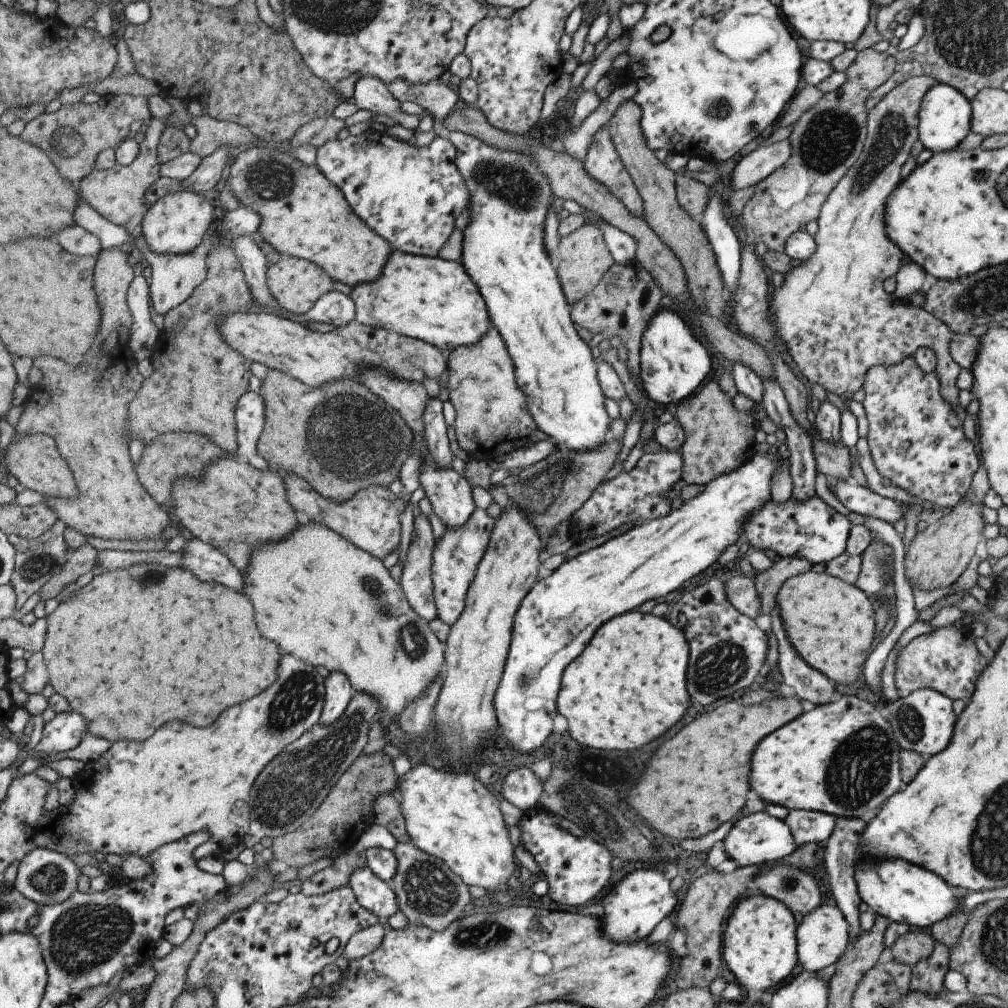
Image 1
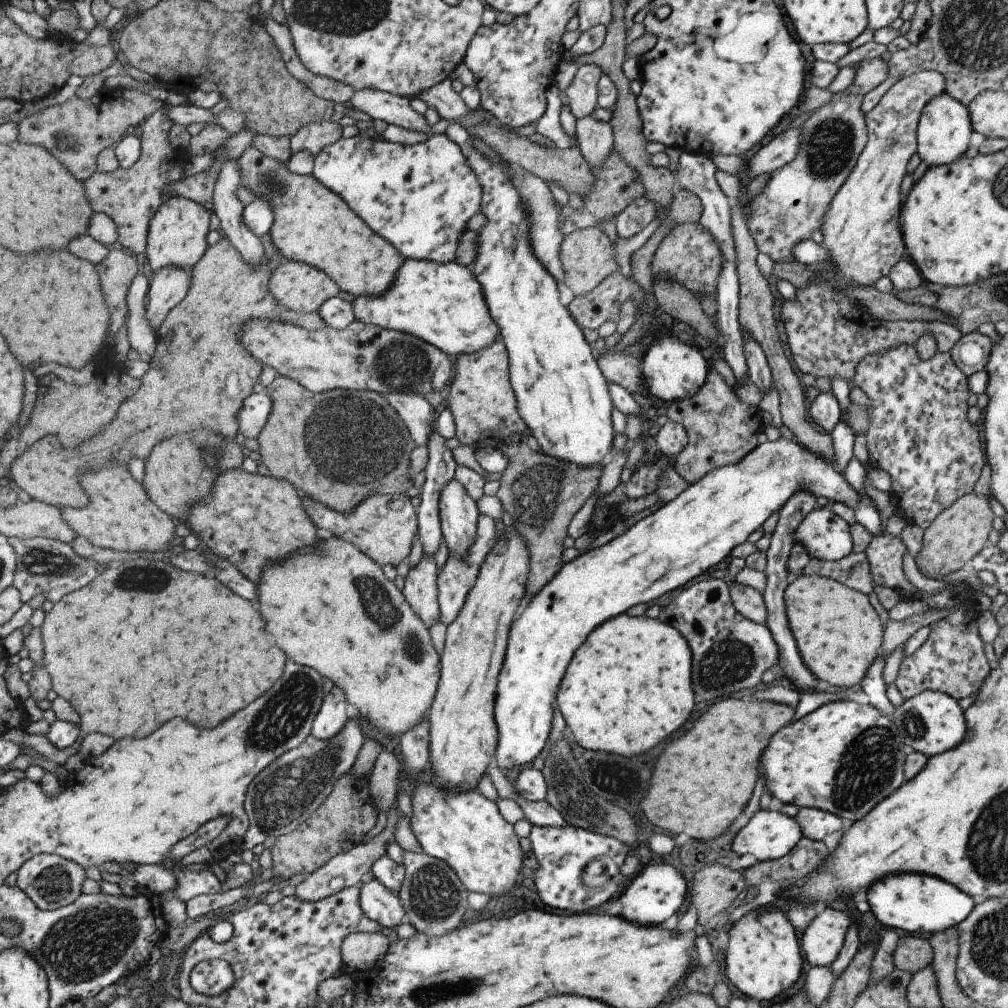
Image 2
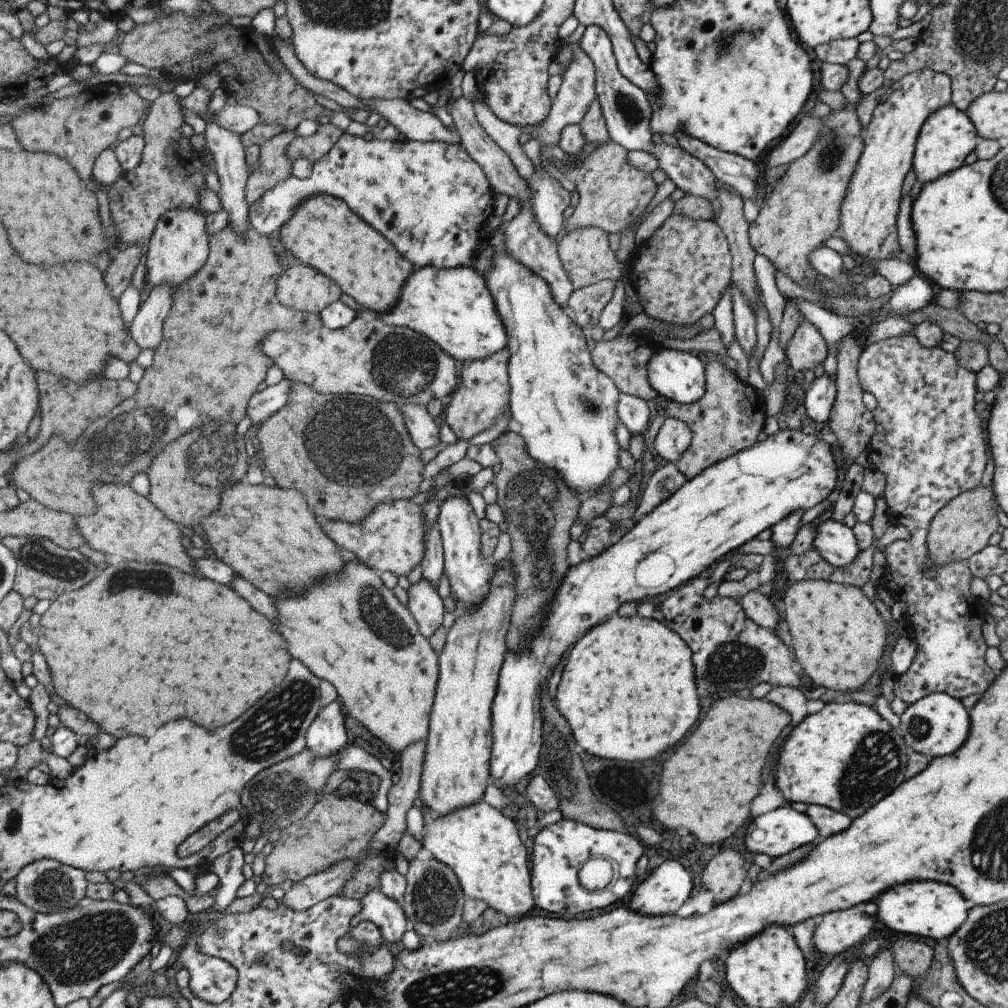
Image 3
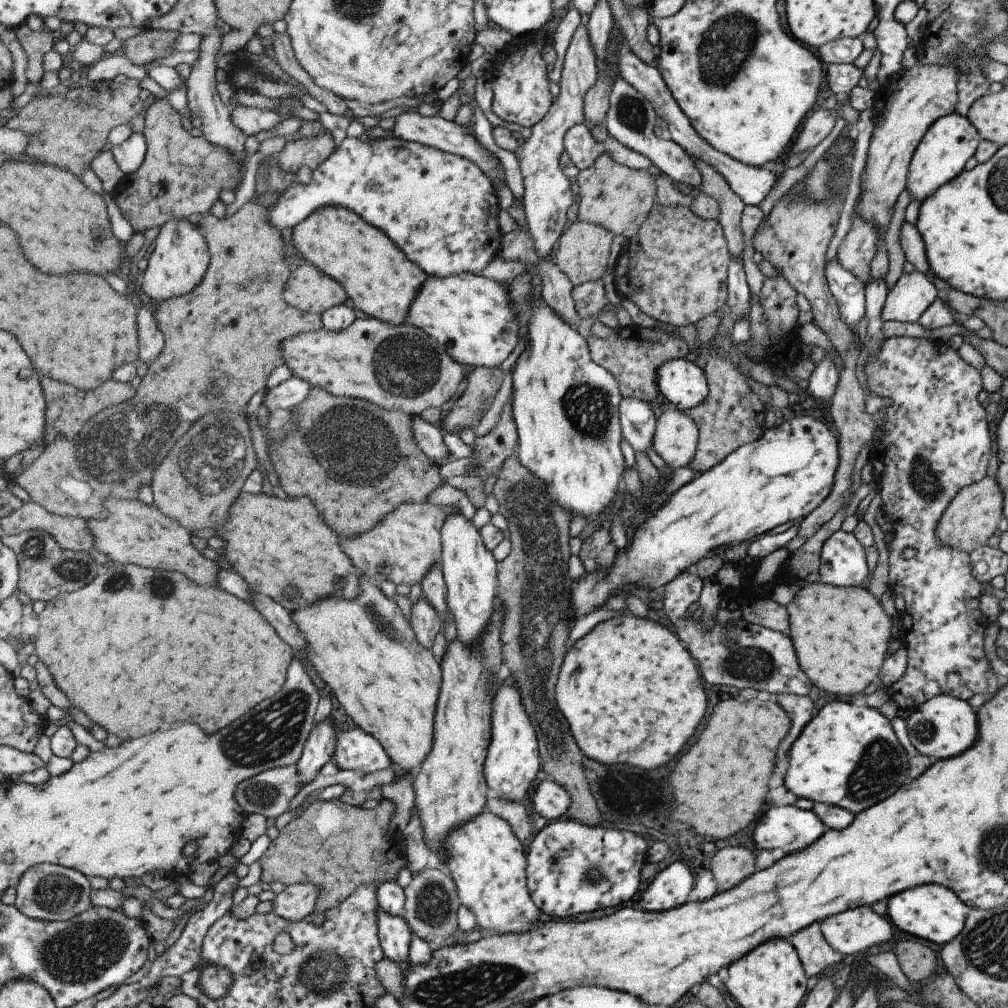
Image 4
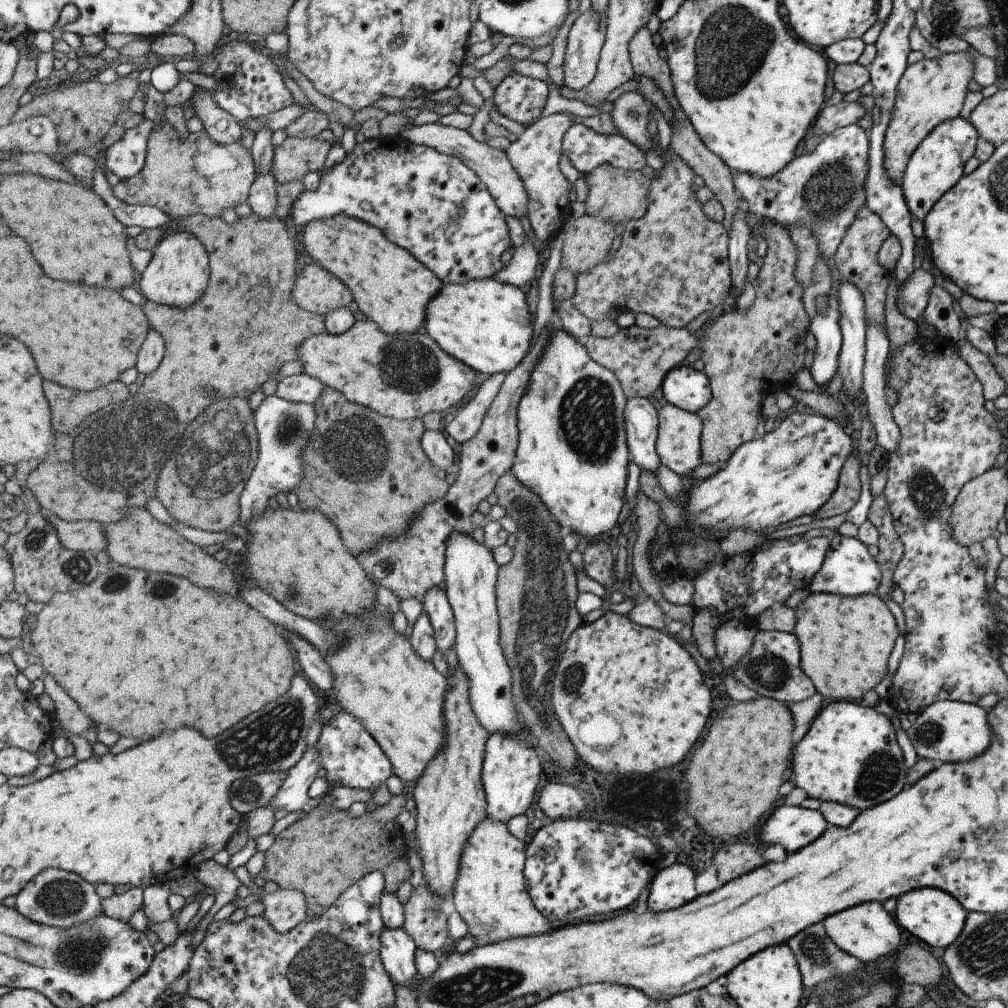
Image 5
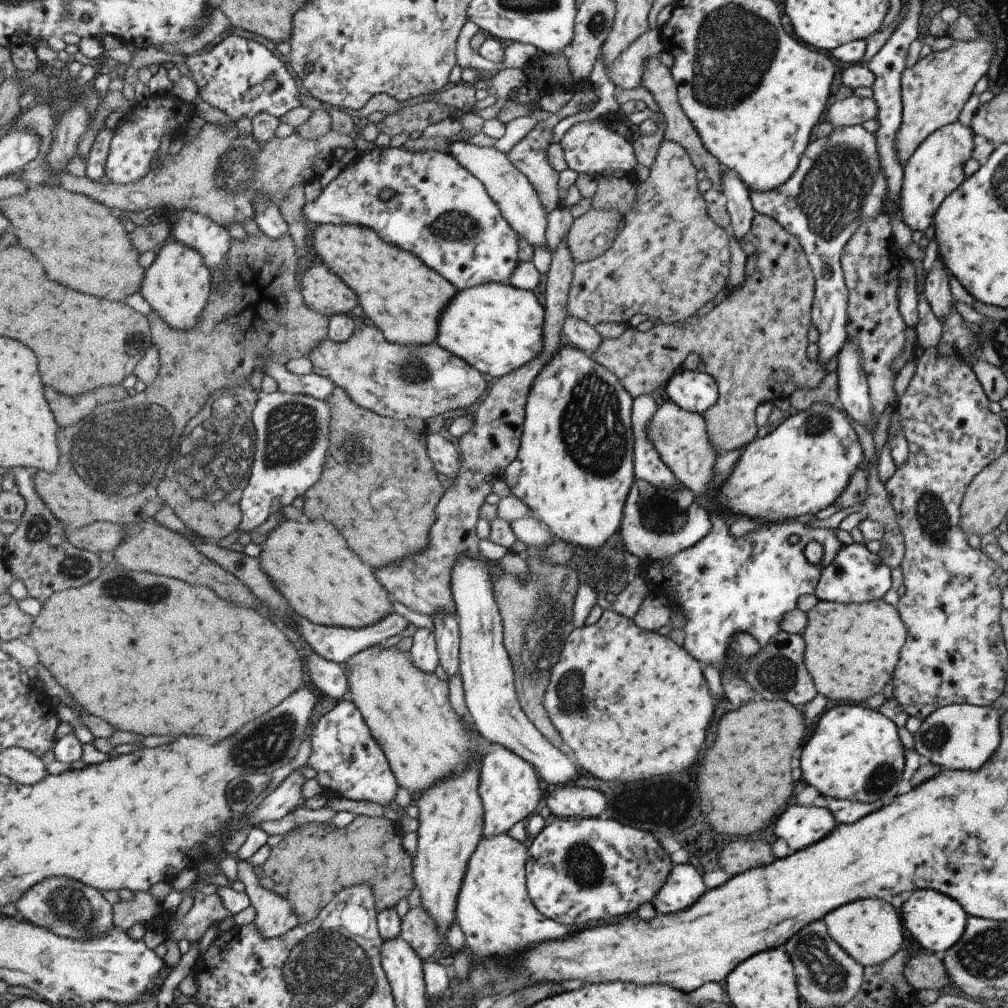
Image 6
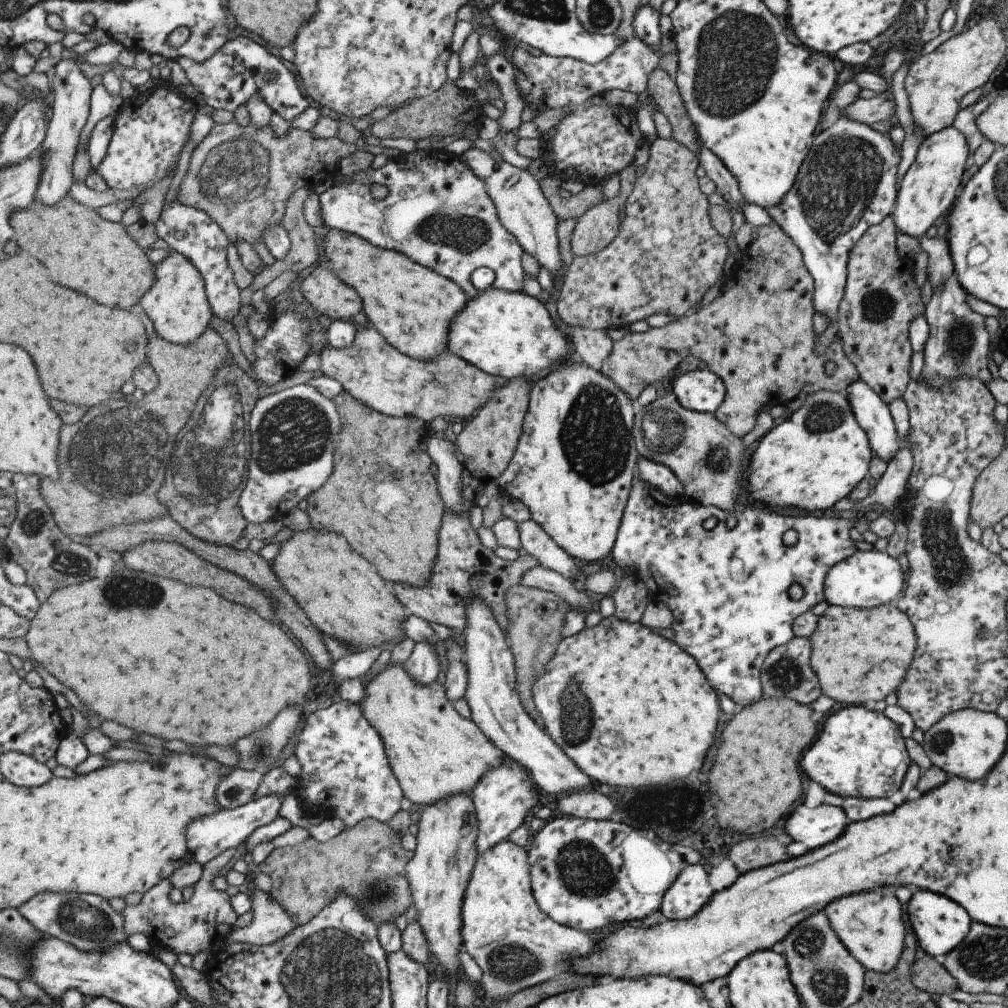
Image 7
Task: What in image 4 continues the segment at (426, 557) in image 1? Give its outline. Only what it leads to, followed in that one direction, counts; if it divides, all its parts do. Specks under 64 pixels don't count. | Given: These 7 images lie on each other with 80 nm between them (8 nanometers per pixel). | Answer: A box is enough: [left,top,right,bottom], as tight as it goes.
[411,594,443,649]

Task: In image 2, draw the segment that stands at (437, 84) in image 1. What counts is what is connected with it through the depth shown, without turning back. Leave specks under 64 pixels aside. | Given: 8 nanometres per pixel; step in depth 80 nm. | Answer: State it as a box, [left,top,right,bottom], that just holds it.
[415,77,473,119]

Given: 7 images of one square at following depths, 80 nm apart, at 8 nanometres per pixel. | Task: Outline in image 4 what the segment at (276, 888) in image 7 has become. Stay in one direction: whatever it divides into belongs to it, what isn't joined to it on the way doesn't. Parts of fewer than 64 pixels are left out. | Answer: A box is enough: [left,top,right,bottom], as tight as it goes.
[261,798,406,911]

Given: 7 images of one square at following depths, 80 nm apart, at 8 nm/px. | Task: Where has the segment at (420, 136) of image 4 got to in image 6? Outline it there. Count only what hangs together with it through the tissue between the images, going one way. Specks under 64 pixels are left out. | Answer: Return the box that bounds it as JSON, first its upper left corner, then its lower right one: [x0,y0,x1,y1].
[448,139,550,252]

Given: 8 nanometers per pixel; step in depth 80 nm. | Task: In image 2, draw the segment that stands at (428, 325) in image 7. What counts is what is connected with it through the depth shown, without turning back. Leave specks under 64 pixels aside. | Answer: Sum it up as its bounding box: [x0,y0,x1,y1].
[238,145,405,296]

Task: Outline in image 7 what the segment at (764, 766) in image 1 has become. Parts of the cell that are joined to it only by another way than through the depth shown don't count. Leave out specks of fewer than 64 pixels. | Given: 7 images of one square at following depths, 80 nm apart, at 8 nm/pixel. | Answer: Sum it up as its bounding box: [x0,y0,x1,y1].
[801,706,911,799]

